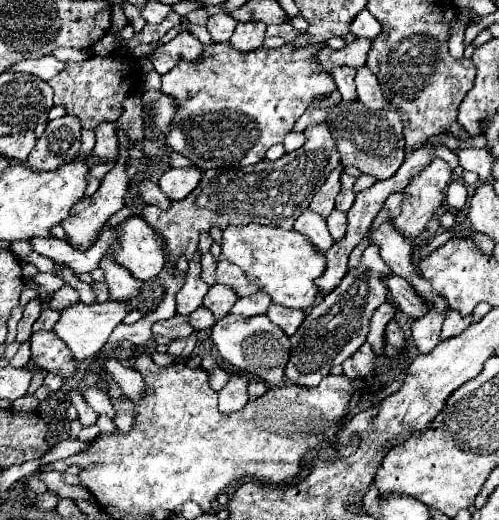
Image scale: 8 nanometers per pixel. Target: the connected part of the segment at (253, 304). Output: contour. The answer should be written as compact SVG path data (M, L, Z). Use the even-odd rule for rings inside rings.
M262 291L242 297L236 301L236 305L230 309L230 313L238 315L238 317L254 317L254 315L264 315L266 309L270 305L270 297Z

